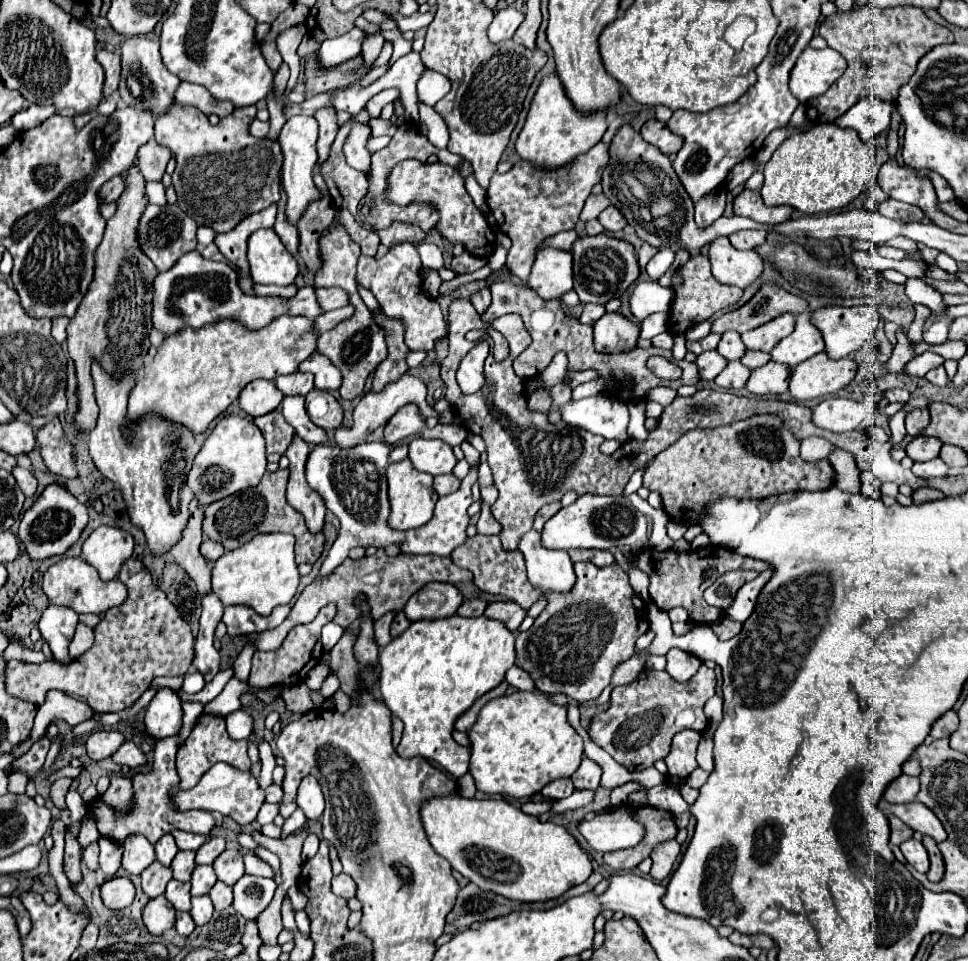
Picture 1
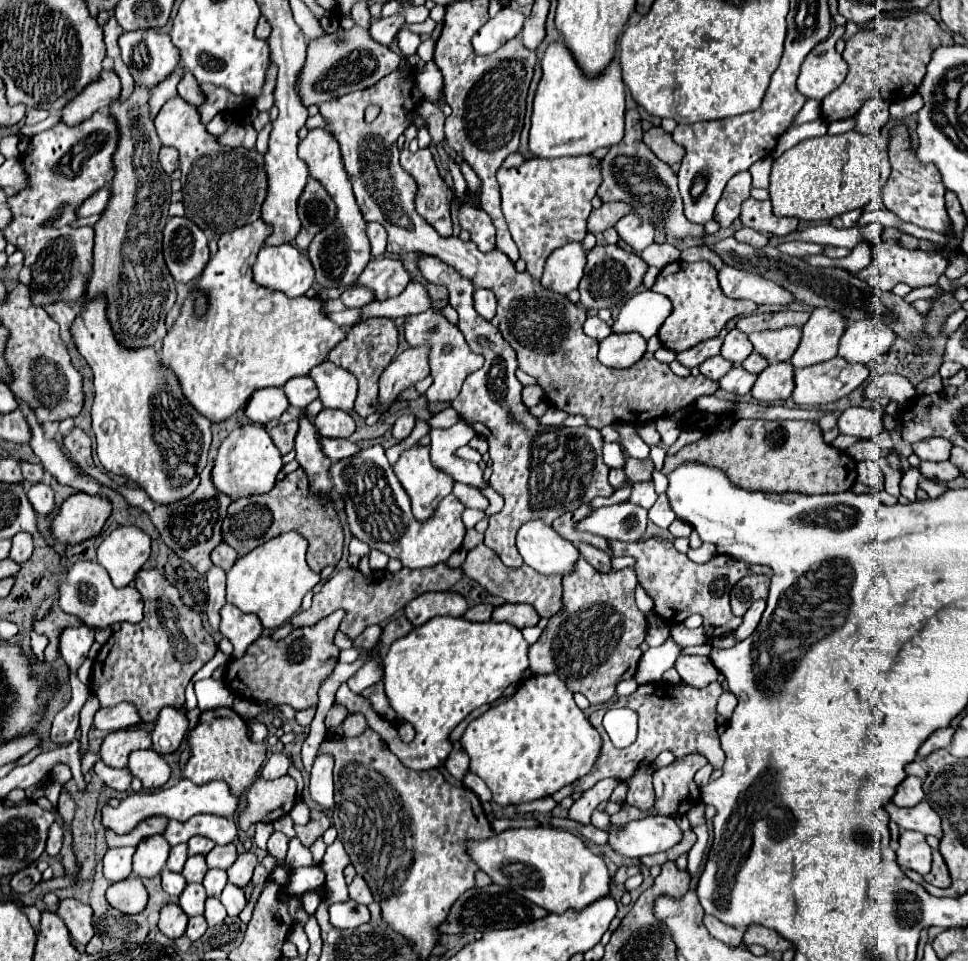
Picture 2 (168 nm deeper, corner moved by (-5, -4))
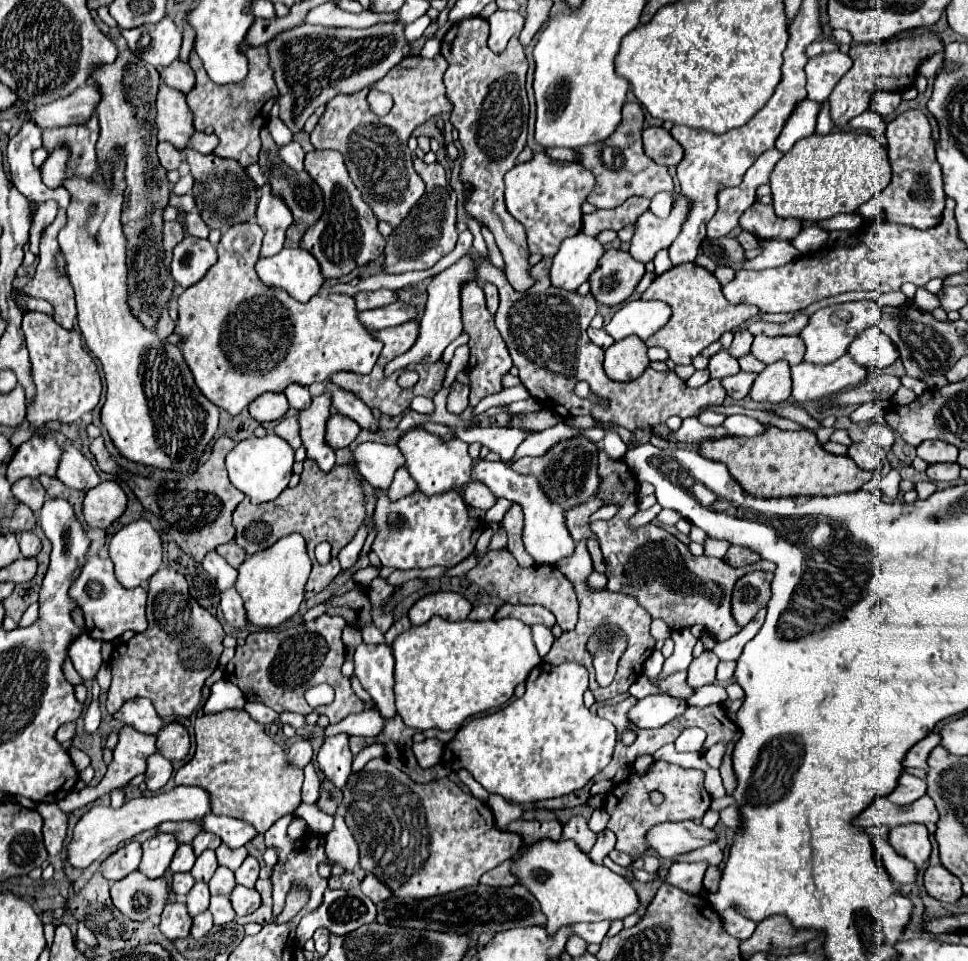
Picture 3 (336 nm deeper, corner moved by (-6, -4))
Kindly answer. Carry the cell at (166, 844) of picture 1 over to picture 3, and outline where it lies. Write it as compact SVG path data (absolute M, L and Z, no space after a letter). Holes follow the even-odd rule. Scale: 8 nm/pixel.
M179 845L173 861L171 861L171 873L177 873L177 871L189 871L195 863L195 853L193 853L193 847L191 845Z

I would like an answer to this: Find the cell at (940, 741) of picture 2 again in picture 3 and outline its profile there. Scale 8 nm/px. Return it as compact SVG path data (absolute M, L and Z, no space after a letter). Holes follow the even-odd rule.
M929 733L925 739L921 739L917 745L913 745L903 761L905 767L921 767L927 769L925 759L929 757L929 753L941 743L941 735L939 733Z

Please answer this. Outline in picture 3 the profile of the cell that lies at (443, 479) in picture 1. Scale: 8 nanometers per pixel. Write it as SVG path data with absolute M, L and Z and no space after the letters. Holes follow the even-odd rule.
M471 481L465 489L463 489L463 499L469 507L477 507L477 509L491 509L495 505L495 495L479 481Z

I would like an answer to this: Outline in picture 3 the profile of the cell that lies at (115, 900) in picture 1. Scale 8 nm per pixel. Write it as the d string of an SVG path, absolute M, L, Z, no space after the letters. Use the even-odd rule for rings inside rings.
M133 871L127 877L119 879L111 887L111 901L113 905L133 921L145 921L151 915L159 915L167 901L167 883L165 879L149 879L141 871Z

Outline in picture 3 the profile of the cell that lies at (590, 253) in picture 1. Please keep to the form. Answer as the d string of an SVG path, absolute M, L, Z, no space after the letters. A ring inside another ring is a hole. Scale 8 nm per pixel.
M607 249L591 273L591 295L599 305L617 305L629 299L645 273L645 265L629 253Z

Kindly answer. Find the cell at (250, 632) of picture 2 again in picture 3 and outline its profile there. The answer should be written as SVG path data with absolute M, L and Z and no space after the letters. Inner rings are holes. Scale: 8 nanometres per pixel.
M229 589L229 591L221 593L221 611L223 611L225 621L231 627L235 627L235 629L245 629L247 627L243 599L239 597L239 593L235 589Z

